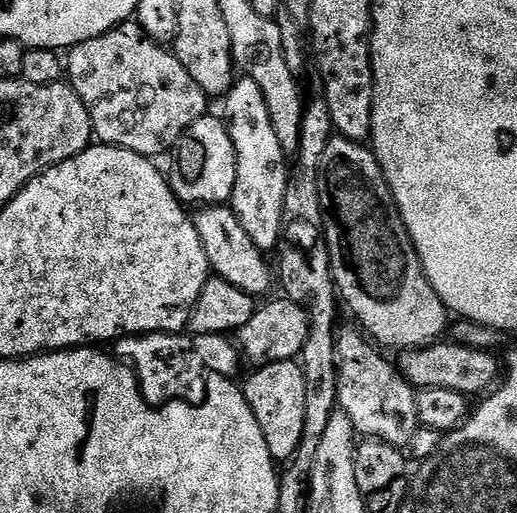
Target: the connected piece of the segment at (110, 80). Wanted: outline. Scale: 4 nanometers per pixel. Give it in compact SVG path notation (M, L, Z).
M135 20L121 22L109 32L71 47L65 54L65 74L89 112L94 137L104 146L125 148L144 158L166 155L178 144L179 137L208 113L209 97L185 70L185 64L166 45L156 44Z

